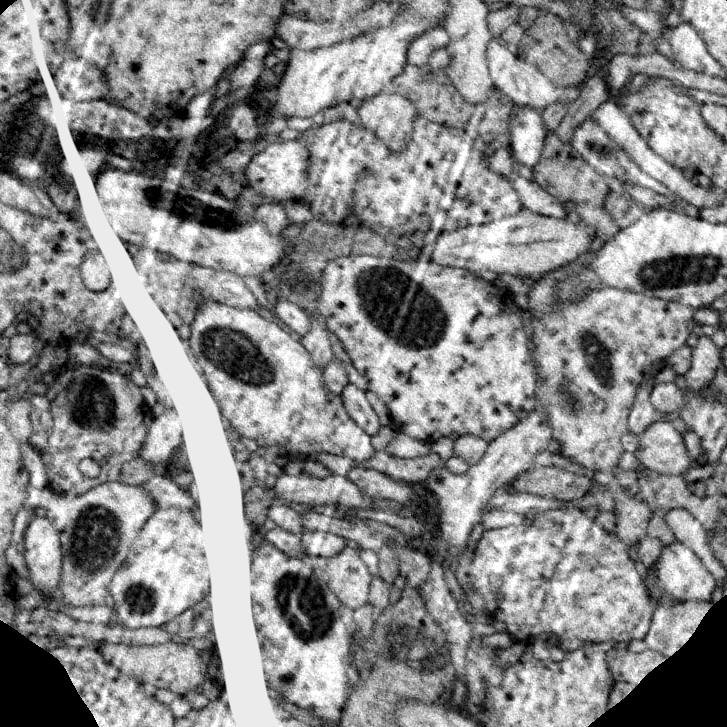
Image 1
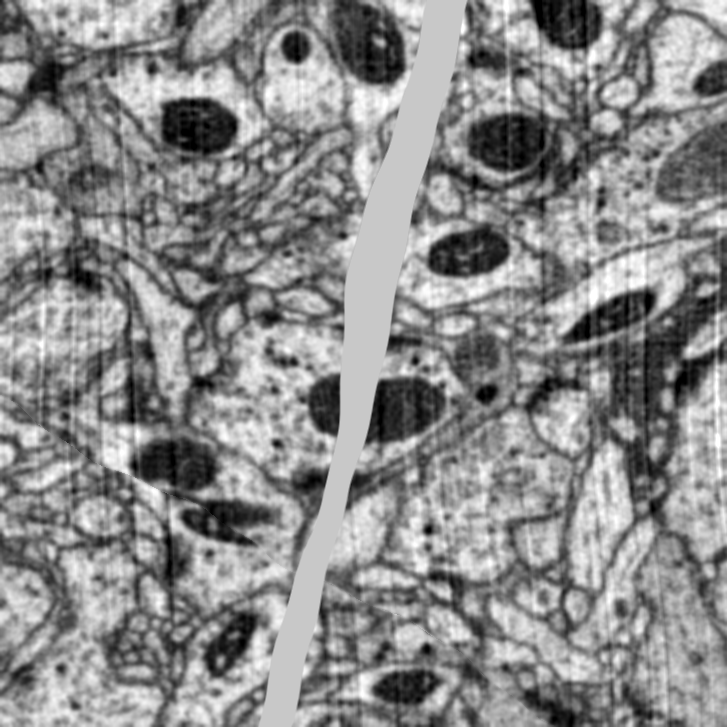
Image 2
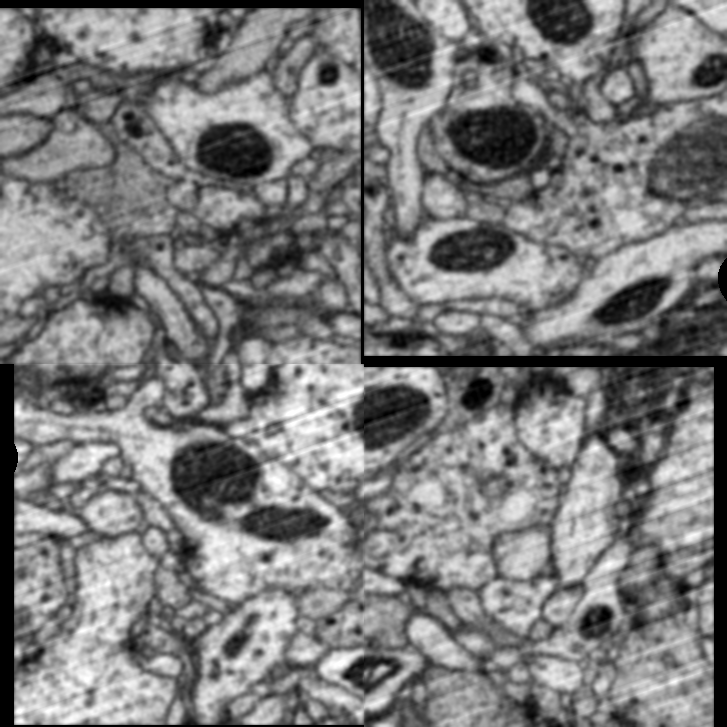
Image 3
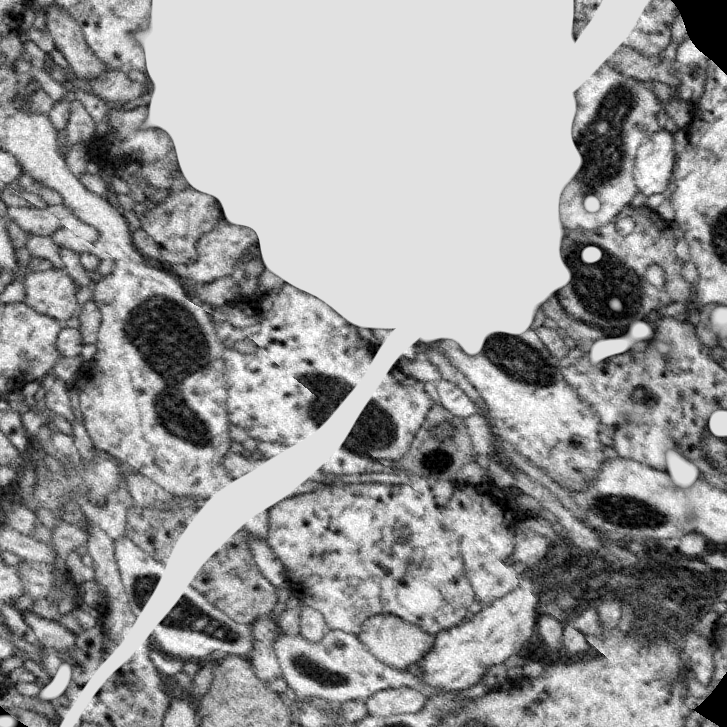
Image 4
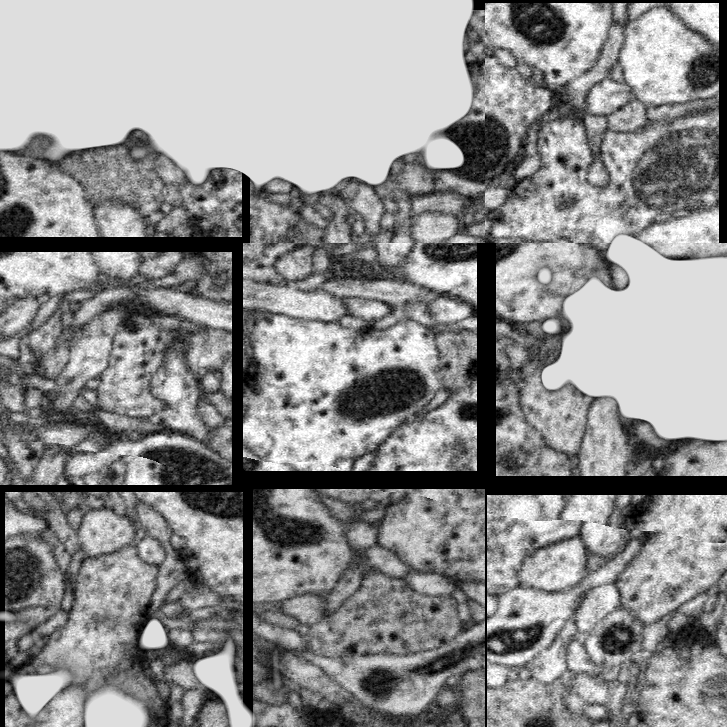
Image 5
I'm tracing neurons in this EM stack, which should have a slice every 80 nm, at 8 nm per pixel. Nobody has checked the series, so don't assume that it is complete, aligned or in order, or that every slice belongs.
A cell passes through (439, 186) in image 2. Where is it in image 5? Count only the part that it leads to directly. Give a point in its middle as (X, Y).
(429, 231)

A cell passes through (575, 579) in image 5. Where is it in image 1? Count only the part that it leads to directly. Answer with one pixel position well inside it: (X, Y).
(391, 116)

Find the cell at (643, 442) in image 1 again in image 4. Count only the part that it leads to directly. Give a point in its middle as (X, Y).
(50, 293)

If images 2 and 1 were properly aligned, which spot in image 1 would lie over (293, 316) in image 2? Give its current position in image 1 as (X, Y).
(374, 402)

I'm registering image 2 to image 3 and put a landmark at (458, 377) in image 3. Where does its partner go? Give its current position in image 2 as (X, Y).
(472, 369)

